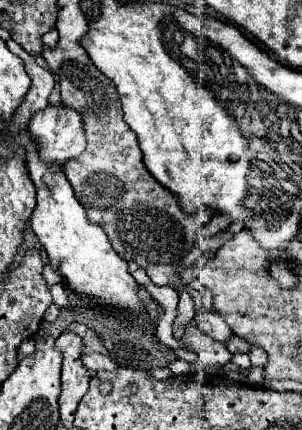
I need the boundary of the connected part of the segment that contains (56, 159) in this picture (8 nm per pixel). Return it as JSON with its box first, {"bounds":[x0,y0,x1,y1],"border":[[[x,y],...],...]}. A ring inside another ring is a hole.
{"bounds":[29,107,85,171],"border":[[[47,107],[39,113],[35,113],[31,117],[29,123],[29,135],[37,145],[39,151],[39,159],[49,167],[57,167],[59,171],[63,171],[65,163],[79,157],[81,151],[85,149],[85,129],[83,129],[83,119],[77,115],[77,111],[73,109],[65,109],[65,107]]]}

